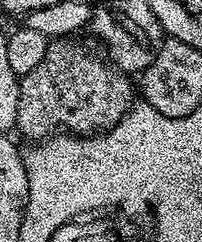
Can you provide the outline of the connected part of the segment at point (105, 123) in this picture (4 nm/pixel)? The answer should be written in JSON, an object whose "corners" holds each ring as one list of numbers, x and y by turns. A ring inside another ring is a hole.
{"corners":[[78,39,51,40,48,51,44,51,44,59,19,80,17,132,38,143,59,131,71,135,97,135,112,128,135,104,136,85,121,69,99,57]]}

